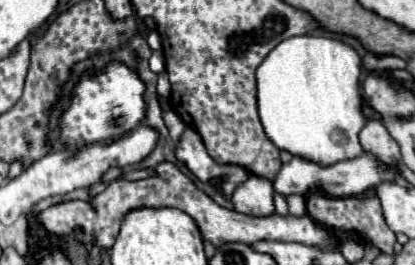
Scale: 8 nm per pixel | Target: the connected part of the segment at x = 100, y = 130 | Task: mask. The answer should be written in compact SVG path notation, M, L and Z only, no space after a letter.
M115 61L109 63L99 75L85 73L73 89L73 103L69 111L61 115L61 139L67 149L79 149L89 143L109 143L135 129L145 117L145 83L127 65Z

